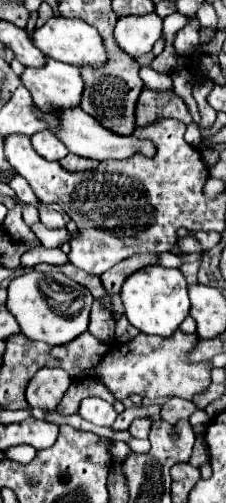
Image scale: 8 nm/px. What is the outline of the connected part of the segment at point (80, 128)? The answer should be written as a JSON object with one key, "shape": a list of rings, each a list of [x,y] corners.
{"shape":[[[75,107],[75,109],[67,109],[63,111],[59,117],[59,131],[55,129],[55,133],[59,135],[59,139],[63,141],[63,145],[75,153],[75,155],[81,155],[81,157],[87,157],[87,159],[97,159],[97,161],[105,161],[105,159],[129,159],[129,155],[135,155],[135,153],[141,153],[145,157],[153,157],[155,155],[155,147],[153,143],[145,141],[145,139],[137,139],[133,135],[129,137],[123,137],[123,135],[117,135],[105,127],[101,127],[91,115],[87,115],[81,107]]]}

